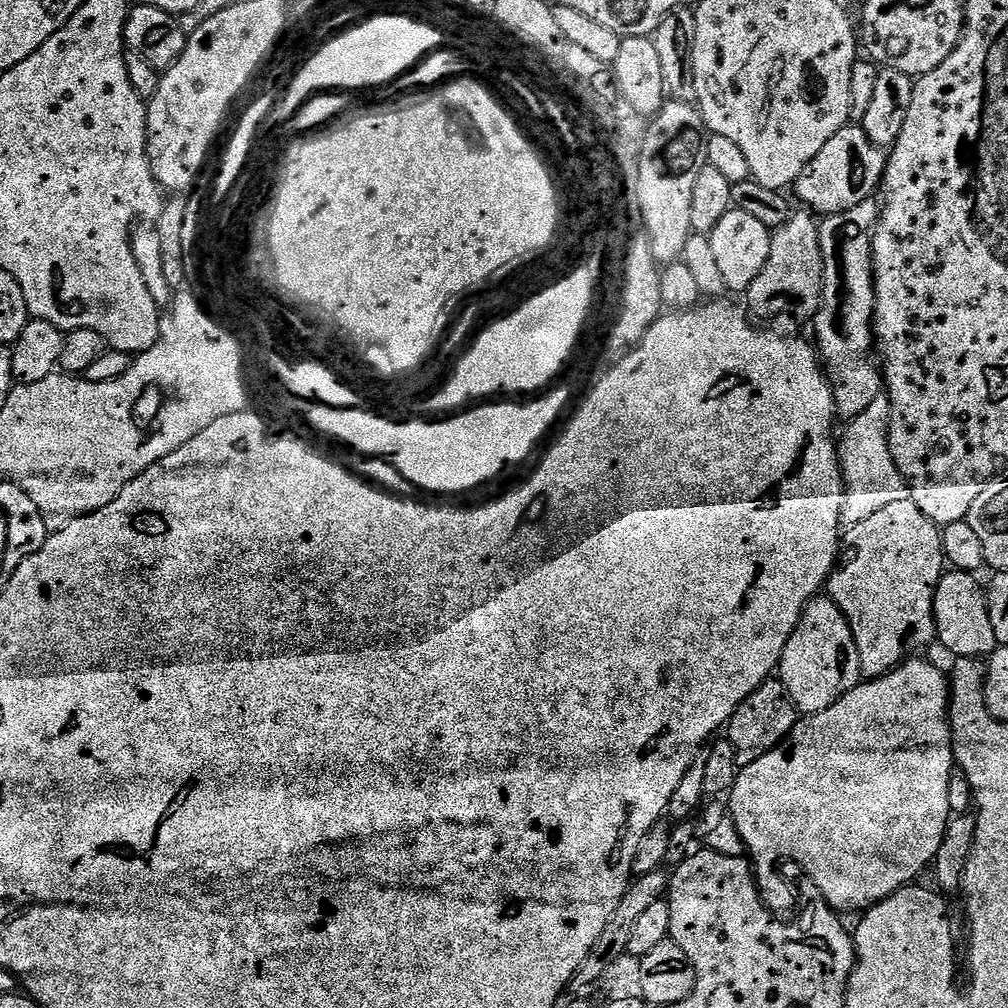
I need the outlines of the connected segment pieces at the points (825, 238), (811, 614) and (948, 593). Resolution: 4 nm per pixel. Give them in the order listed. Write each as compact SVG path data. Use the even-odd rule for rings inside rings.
M875 199L854 206L842 214L823 217L820 224L820 245L824 259L824 299L814 317L816 324L815 347L821 365L826 369L833 385L836 415L841 421L855 422L863 412L870 410L875 400L885 391L884 378L877 361L868 355L874 352L874 321L876 319L876 278L872 264L872 233L880 221L881 205Z
M827 595L817 596L806 606L794 634L790 634L790 642L786 642L786 650L782 650L778 679L788 691L797 713L804 716L813 716L834 706L834 702L861 683L858 646L850 622L846 622L842 610L838 610Z
M945 571L934 594L936 640L956 658L987 658L996 651L994 626L990 623L988 598L982 584L970 572Z

